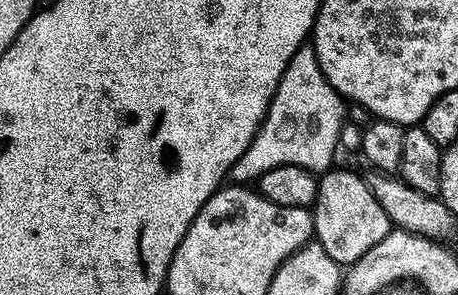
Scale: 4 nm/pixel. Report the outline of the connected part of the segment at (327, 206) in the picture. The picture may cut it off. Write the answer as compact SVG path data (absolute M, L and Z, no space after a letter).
M330 170L318 181L318 196L312 205L314 217L313 239L337 264L349 266L355 264L380 238L384 238L392 231L388 214L376 202L365 179L354 172L334 172Z

